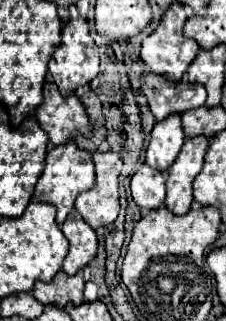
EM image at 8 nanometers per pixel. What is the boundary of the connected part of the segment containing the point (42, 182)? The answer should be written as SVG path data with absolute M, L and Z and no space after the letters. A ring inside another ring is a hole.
M74 141L72 143L64 143L62 147L52 147L46 153L46 165L44 171L36 183L36 191L34 191L34 201L44 201L44 203L52 203L58 213L56 213L56 221L58 225L64 223L64 219L68 217L68 213L74 209L74 199L82 193L94 187L94 167L92 167L92 155L84 149L80 149Z

